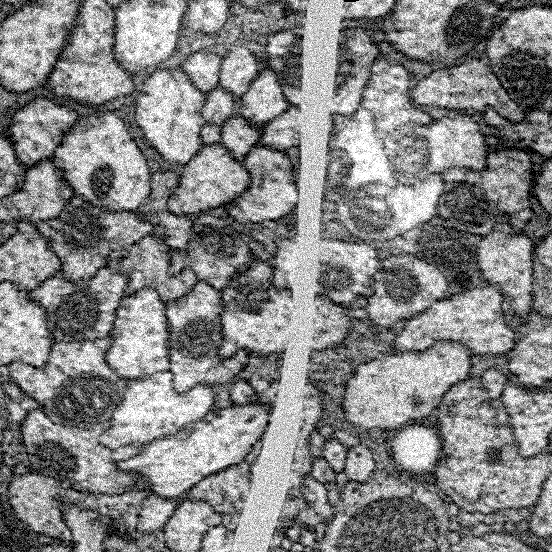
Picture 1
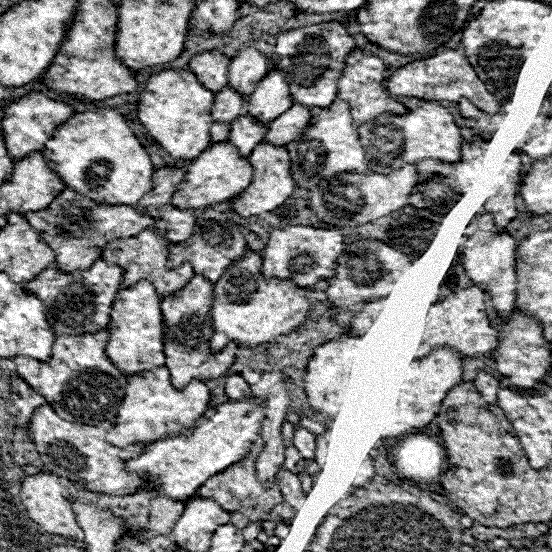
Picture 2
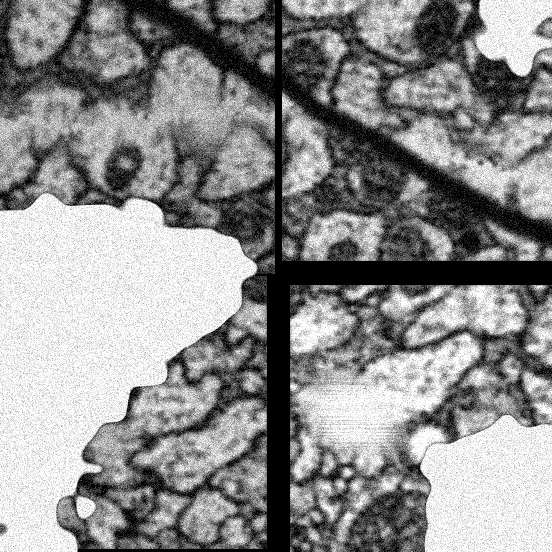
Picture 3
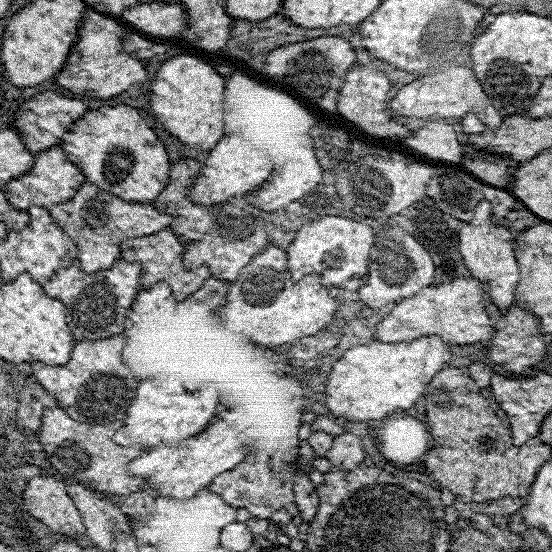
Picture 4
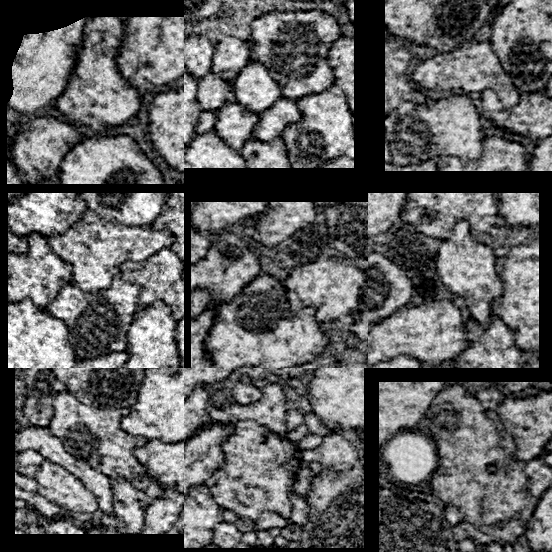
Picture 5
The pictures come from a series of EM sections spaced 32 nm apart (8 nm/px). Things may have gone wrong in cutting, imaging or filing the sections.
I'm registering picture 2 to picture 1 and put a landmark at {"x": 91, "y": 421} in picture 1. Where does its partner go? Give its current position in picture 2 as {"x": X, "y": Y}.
{"x": 98, "y": 418}

